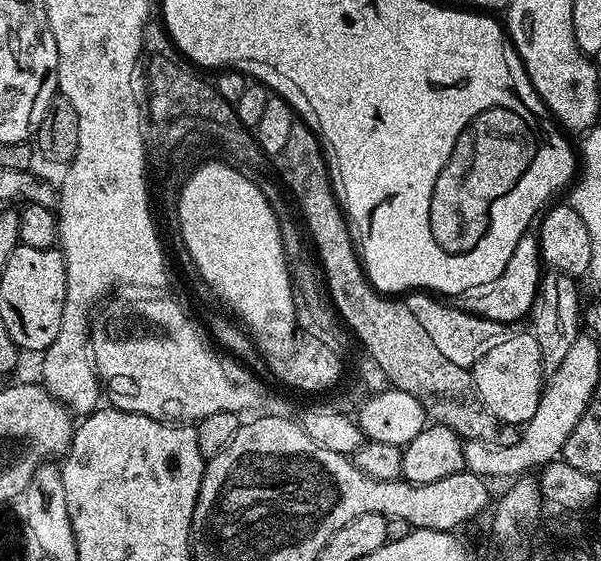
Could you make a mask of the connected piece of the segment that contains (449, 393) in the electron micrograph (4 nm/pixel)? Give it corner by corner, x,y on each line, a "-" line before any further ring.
296,121
294,128
290,128
286,145
280,154
275,155
274,162
283,189
291,195
298,207
299,217
324,272
328,294
332,297
340,321
348,327
351,337
364,345
363,353
378,363
389,383
397,390
410,392
410,396
422,404
425,415
435,425
450,428
461,439
482,440
497,448
514,444
519,440
521,431
498,420
480,403
469,367
446,360
446,356
434,348
434,340
426,336
422,324
418,324
410,312
407,301
382,294
369,282
356,243
348,230
348,219
342,204
332,190
324,147
320,144
317,131
311,125
308,126
304,126
303,121

